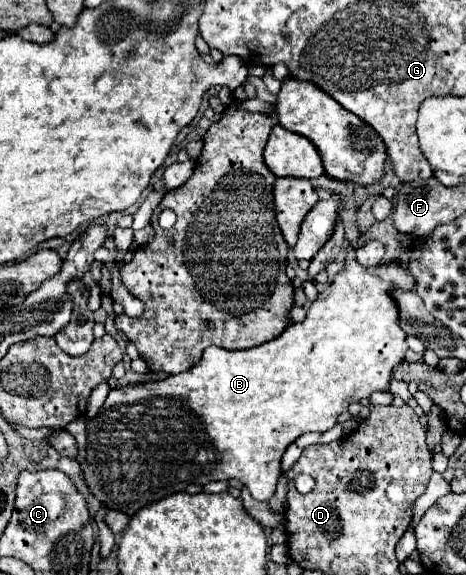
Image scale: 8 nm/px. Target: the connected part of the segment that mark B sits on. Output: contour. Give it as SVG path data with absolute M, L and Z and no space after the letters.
M348 246L348 256L346 256L346 264L344 268L334 276L334 280L330 282L330 288L322 290L318 294L318 298L310 304L306 320L300 324L290 324L282 336L264 342L262 346L256 348L248 348L248 350L224 350L224 348L206 348L202 354L202 360L190 368L188 372L180 372L174 376L168 376L164 380L158 382L148 382L148 384L134 384L134 386L124 386L124 388L112 388L102 410L88 422L88 446L86 446L86 464L82 464L82 472L86 478L86 484L90 486L92 494L110 510L120 510L128 516L134 516L140 508L158 502L170 494L182 492L186 490L188 484L208 484L212 480L230 480L236 478L240 480L244 486L248 486L248 490L252 492L252 496L260 502L268 502L274 492L276 492L276 484L280 478L280 460L284 450L300 436L306 432L324 432L330 430L338 416L342 412L348 410L348 406L352 402L360 402L362 398L368 398L372 392L388 392L390 380L392 380L392 370L394 366L398 366L404 360L404 354L408 350L406 344L406 332L400 328L400 320L398 320L398 304L394 300L394 296L390 294L390 290L398 286L398 288L408 288L414 290L416 280L410 274L408 266L402 266L398 260L392 260L388 264L382 266L374 266L374 268L364 268L356 262L354 256L354 248Z

